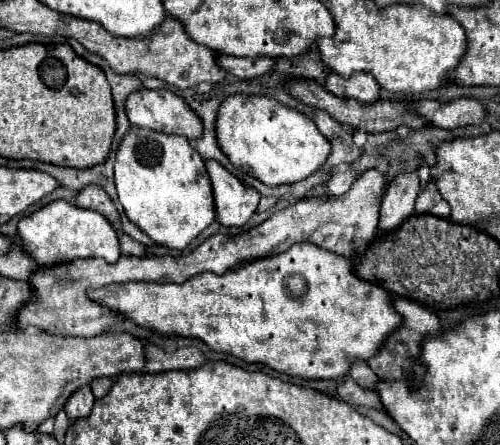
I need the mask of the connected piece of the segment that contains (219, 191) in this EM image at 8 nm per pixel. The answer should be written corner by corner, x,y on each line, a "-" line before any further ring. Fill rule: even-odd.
207,160
205,166
213,184
217,220
223,226
243,226
255,214
261,194
237,180
217,160

